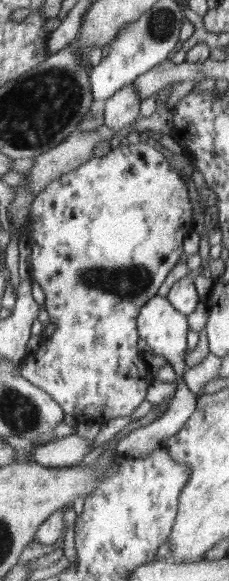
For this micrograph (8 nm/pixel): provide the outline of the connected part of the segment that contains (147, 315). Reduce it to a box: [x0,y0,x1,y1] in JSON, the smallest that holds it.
[137,295,188,378]

